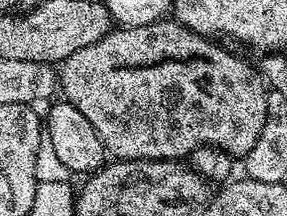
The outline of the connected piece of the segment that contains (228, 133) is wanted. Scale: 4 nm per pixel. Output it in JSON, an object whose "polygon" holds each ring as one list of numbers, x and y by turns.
{"polygon":[[172,18,160,20,151,26,117,26,103,38,99,38,99,42,91,42,91,46,83,46,83,50,75,50,71,58,63,61,63,71,59,76,59,92,71,106,82,111,87,117,87,122,91,122,91,126,95,126,110,157,119,160,181,160,189,157,199,146,209,144,212,148,223,150,228,156,244,158,251,150,251,146,259,142,259,134,263,134,263,122,267,122,267,84,254,65,252,68,247,61,240,60,235,53,228,52,217,44,220,43,214,42,210,37,195,34,190,28]]}

